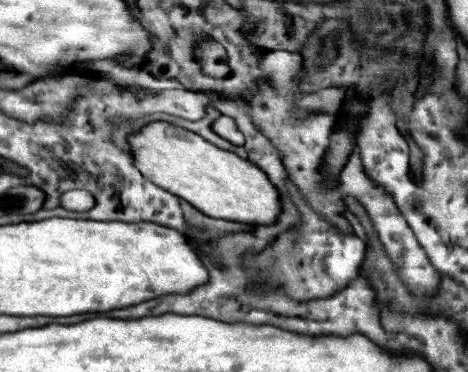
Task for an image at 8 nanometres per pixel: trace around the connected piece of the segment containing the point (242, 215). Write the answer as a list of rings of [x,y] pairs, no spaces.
[[[150,122],[142,130],[130,134],[128,144],[134,164],[138,164],[138,170],[142,170],[146,180],[190,202],[206,216],[246,224],[272,224],[280,214],[278,192],[258,166],[216,148],[190,130],[168,122]]]

